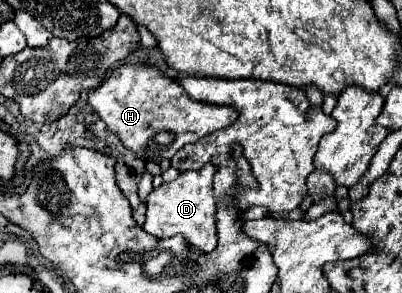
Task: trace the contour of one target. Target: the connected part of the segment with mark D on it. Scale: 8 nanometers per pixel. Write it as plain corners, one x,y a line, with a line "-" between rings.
205,164
201,170
187,170
177,176
177,180
169,184
161,184
151,190
147,198
147,220
143,230
153,234
155,238
171,238
175,234
183,234
189,246
207,254
215,250
215,198
211,190
211,180
217,168
213,164

